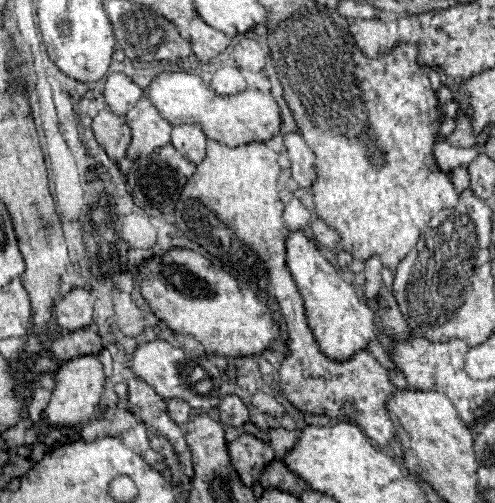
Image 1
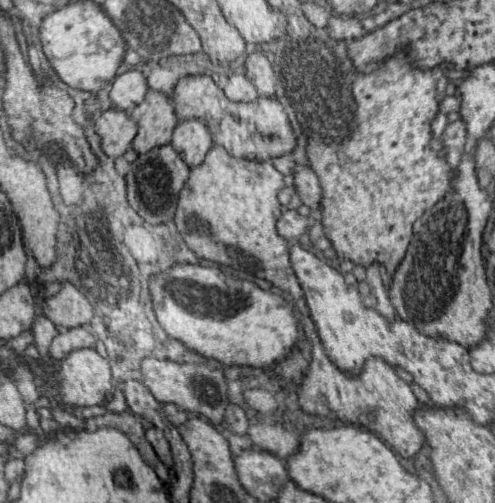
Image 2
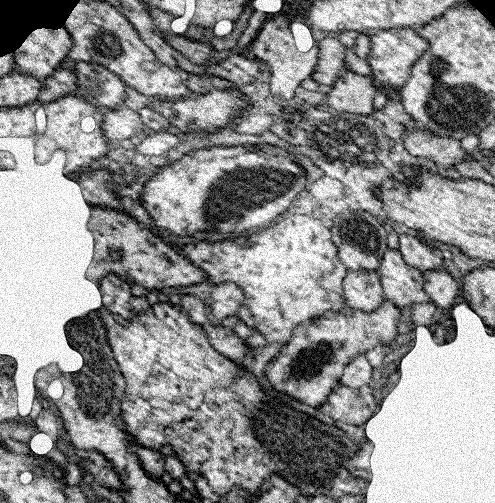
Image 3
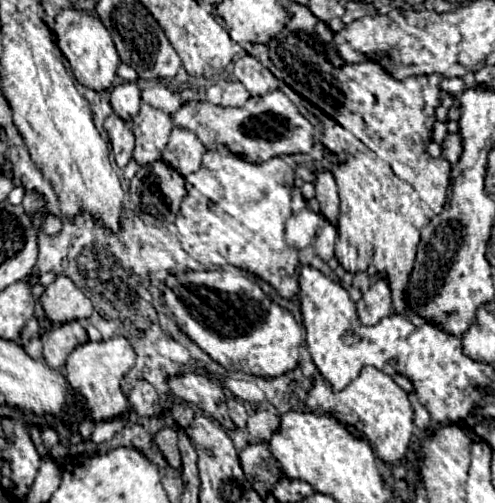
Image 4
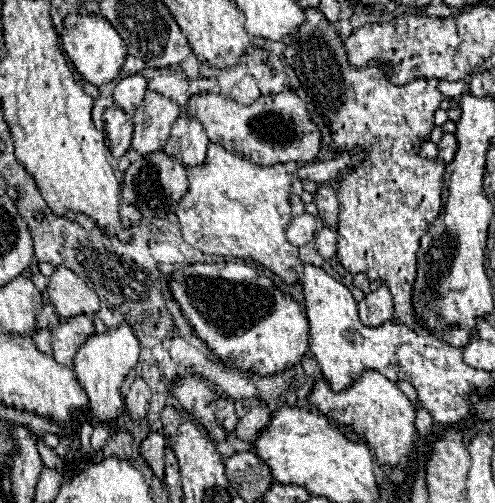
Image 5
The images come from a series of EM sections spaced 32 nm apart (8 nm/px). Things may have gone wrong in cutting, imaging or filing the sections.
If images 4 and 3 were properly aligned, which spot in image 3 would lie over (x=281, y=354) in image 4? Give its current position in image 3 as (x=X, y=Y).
(x=158, y=197)

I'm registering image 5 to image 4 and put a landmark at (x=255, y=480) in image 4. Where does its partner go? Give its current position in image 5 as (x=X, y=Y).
(x=240, y=485)

